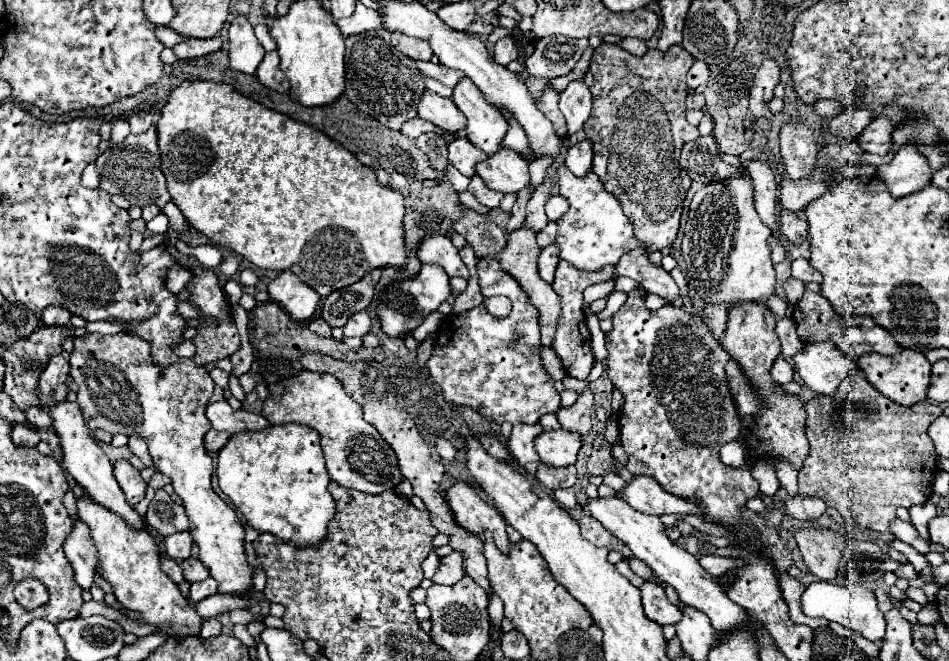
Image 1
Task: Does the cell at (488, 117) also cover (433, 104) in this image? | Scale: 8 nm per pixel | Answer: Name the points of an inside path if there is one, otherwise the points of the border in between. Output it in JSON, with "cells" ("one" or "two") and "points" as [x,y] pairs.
{"cells":"two","points":[[452,97],[454,104],[456,104],[458,110],[462,112],[462,114],[466,117],[467,120],[467,128],[465,129],[464,134]]}

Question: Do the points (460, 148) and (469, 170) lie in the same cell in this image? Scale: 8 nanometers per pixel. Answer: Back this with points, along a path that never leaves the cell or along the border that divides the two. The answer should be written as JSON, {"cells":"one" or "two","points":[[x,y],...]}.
{"cells":"one","points":[[466,159]]}

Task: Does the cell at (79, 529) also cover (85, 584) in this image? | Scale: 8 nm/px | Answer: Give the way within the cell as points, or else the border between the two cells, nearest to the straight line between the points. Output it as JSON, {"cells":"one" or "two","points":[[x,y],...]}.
{"cells":"one","points":[[74,556]]}

